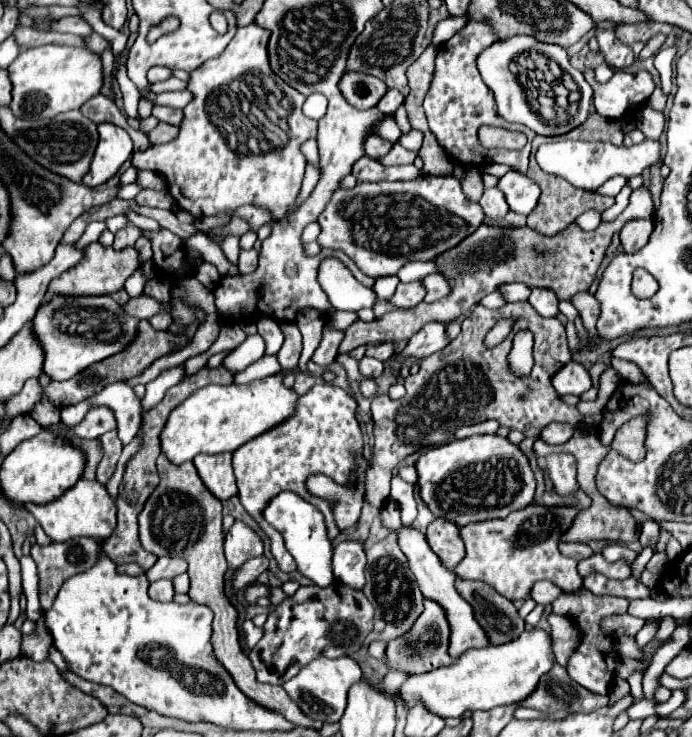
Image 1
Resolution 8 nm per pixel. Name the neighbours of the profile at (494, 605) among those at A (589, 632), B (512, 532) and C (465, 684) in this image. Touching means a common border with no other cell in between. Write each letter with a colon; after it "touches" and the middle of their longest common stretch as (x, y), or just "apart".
A: apart
B: touches (487, 585)
C: touches (507, 642)

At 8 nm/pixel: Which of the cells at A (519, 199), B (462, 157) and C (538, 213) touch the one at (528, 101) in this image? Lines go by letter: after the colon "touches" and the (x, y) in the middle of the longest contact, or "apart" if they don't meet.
A: apart
B: touches (493, 94)
C: touches (543, 135)

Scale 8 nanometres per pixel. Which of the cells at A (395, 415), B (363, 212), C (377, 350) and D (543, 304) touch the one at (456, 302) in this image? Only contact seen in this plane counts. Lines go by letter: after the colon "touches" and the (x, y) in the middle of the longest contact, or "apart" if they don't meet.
A: touches (470, 310)
B: touches (458, 243)
C: touches (383, 342)
D: touches (547, 287)

